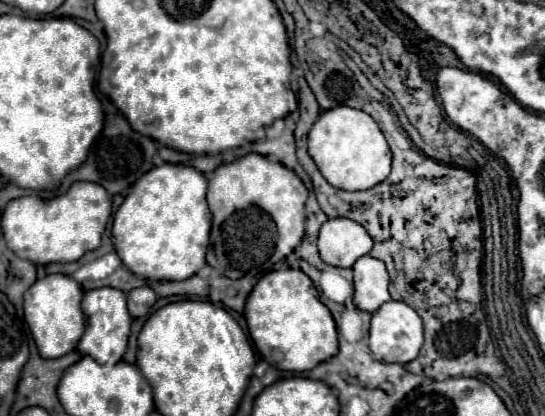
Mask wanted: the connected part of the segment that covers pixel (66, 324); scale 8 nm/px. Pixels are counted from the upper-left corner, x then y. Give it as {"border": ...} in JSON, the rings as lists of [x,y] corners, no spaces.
{"border":[[[52,273],[44,279],[38,279],[28,293],[24,293],[24,317],[32,331],[32,337],[38,345],[38,351],[44,359],[56,359],[66,355],[78,345],[78,339],[82,337],[86,319],[82,315],[82,287],[78,281],[74,281],[70,275]]]}

